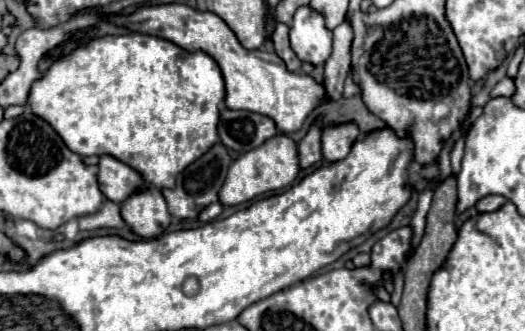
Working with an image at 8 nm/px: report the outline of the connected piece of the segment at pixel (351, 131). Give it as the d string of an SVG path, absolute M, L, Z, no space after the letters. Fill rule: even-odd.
M355 121L325 127L323 137L321 137L321 143L323 143L323 159L327 163L331 163L331 161L339 161L339 159L347 157L347 153L351 151L353 141L359 135L361 135L361 131L359 131L359 127L357 127Z

